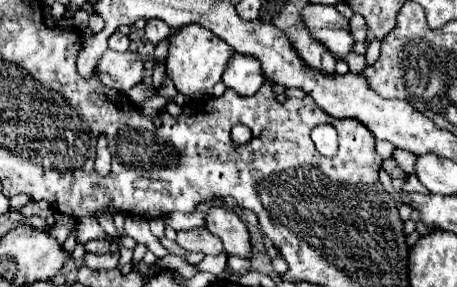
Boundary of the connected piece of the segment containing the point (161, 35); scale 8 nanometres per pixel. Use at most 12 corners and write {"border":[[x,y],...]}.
{"border":[[148,20],[146,38],[158,44],[168,36],[170,28],[160,20]]}

